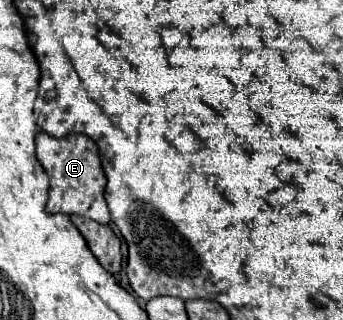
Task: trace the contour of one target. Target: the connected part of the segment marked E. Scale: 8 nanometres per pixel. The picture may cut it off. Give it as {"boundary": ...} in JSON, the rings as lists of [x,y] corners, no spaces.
{"boundary":[[[45,131],[35,135],[37,141],[37,159],[49,173],[49,199],[45,205],[47,213],[65,213],[65,215],[81,215],[93,219],[97,223],[109,223],[109,209],[103,199],[105,191],[105,173],[99,159],[99,149],[85,135],[67,135],[67,137],[51,137]]]}

